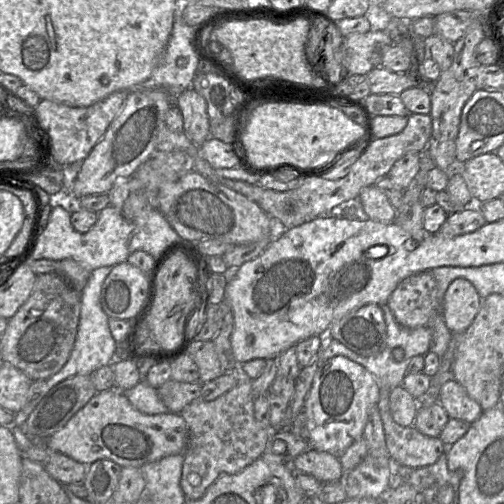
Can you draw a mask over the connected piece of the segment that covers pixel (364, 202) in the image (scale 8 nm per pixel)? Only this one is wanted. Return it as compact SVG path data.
M375 185L362 189L357 199L362 207L362 215L366 218L383 223L396 221L397 210Z

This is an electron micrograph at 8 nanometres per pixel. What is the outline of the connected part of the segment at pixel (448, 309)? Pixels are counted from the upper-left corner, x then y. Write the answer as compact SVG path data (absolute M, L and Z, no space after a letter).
M464 278L452 281L443 299L443 317L453 334L463 334L472 324L482 304L475 287Z

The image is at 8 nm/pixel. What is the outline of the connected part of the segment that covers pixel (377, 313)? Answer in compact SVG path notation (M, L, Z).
M367 304L344 315L331 325L329 335L361 356L378 355L386 347L387 339L381 306Z

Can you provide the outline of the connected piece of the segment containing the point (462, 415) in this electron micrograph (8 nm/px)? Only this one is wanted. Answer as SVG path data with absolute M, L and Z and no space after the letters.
M449 379L439 389L438 402L446 411L449 419L473 423L484 412L455 379Z

